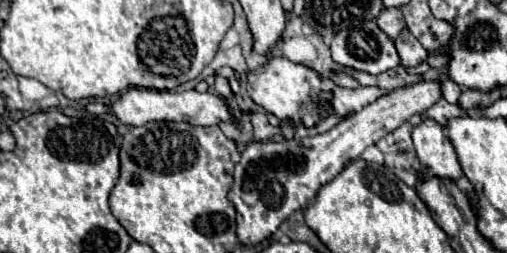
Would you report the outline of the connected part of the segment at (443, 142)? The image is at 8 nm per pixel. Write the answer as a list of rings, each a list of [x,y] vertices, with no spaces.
[[[421,122],[413,128],[413,144],[421,166],[425,166],[427,176],[447,178],[457,182],[461,178],[461,166],[455,148],[449,138],[445,138],[443,126]]]

